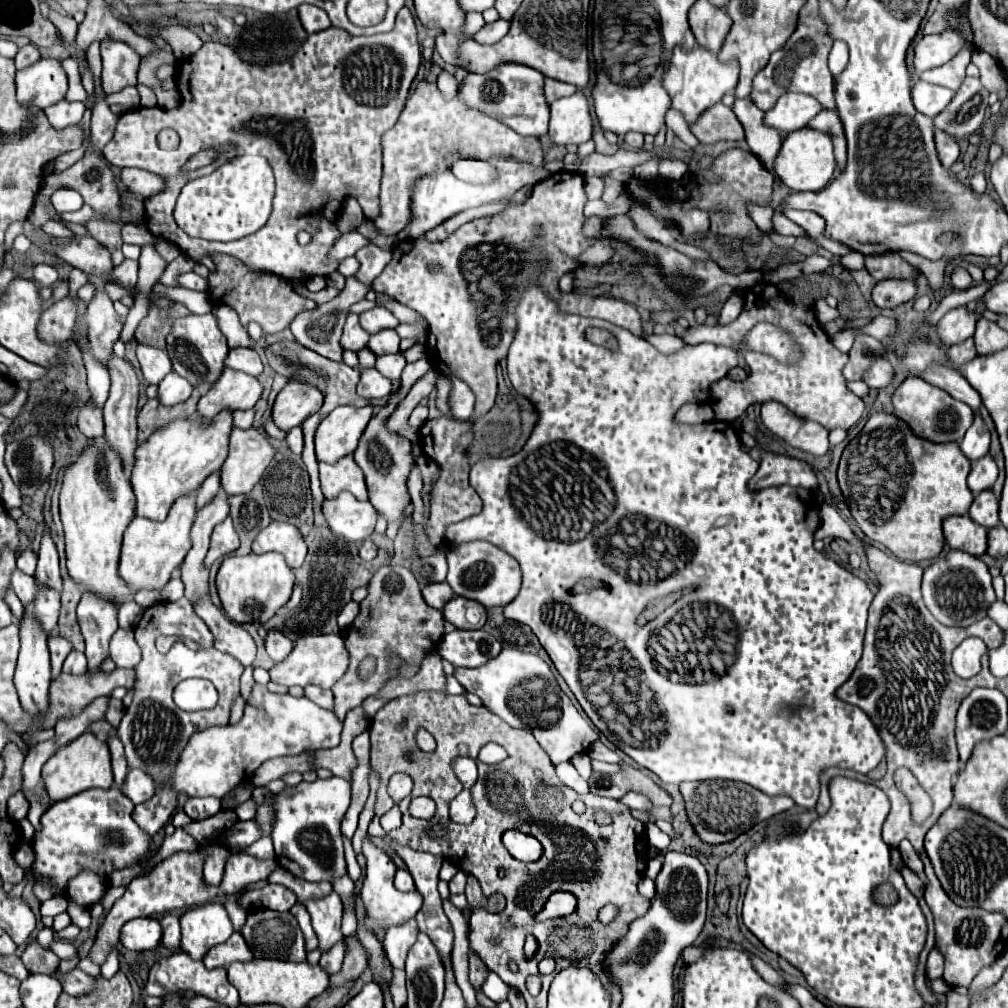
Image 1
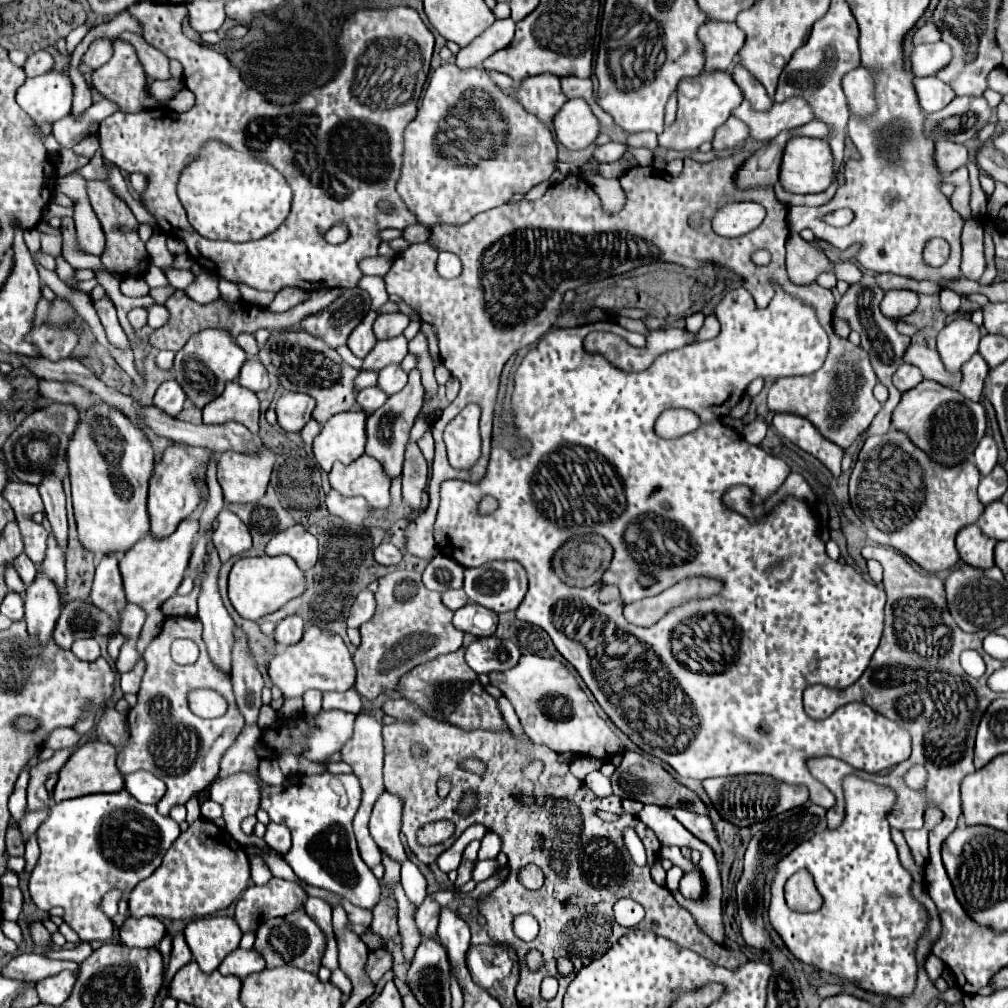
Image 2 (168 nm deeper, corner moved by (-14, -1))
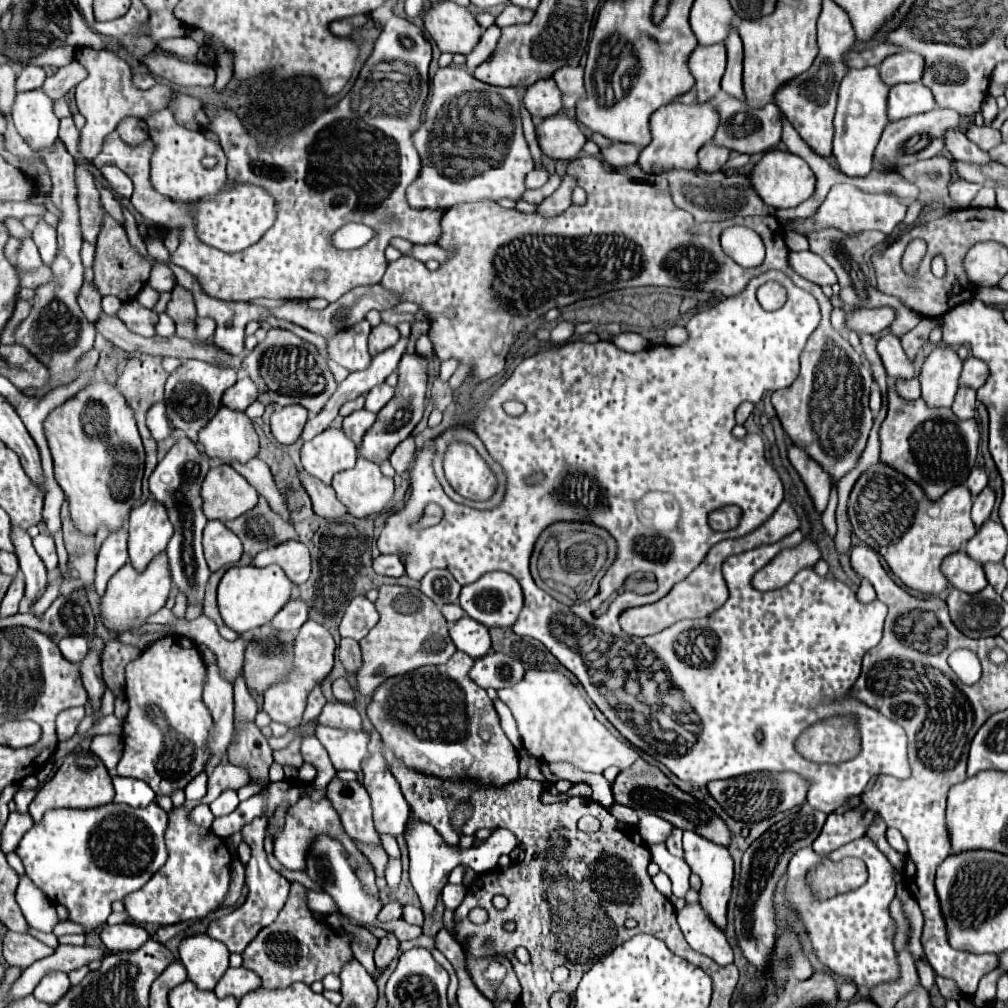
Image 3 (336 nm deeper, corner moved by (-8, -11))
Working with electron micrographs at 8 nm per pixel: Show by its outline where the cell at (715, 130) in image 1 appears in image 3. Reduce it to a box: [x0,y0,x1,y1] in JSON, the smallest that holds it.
[698,143,730,171]

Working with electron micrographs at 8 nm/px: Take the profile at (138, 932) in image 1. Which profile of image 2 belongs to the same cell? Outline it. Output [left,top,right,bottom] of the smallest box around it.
[120,917,166,949]

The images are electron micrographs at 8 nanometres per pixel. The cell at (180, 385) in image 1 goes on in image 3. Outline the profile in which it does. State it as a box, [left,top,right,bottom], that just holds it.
[146,401,174,441]

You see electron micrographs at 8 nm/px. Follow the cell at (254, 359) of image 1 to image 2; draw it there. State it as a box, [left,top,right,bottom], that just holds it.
[238,359,270,393]

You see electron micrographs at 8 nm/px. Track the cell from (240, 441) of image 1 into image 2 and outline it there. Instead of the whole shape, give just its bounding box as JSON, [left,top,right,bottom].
[218,445,274,503]

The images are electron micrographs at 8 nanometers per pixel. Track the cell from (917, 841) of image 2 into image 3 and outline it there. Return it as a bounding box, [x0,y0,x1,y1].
[886,829,908,855]

